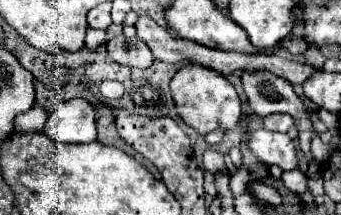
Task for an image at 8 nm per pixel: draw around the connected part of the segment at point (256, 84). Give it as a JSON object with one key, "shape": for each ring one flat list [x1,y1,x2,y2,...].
{"shape":[[243,73,241,81,253,113,261,117,267,117,271,113,287,113,293,119,297,119,299,139,303,143,299,145,301,153,309,161,313,161,313,155,309,149,309,143,315,135,315,127,311,123,311,111,307,103,295,93,293,85,271,73,263,73,263,77,253,73]]}

